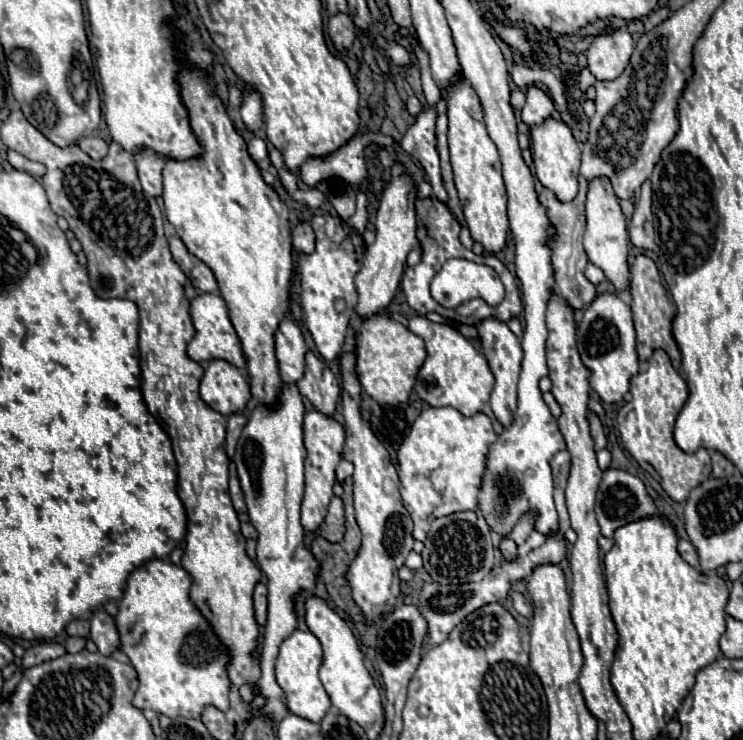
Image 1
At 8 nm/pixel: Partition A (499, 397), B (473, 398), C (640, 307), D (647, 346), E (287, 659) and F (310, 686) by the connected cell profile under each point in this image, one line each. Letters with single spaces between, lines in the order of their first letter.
A
B
C D
E F

